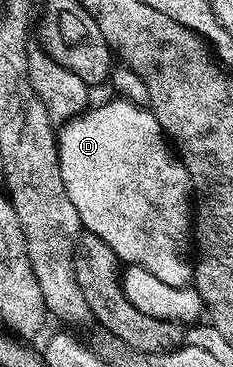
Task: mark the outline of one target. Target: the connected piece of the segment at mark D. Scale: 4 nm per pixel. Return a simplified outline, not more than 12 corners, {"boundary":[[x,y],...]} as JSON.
{"boundary":[[120,97],[62,124],[82,230],[193,279],[189,173]]}

